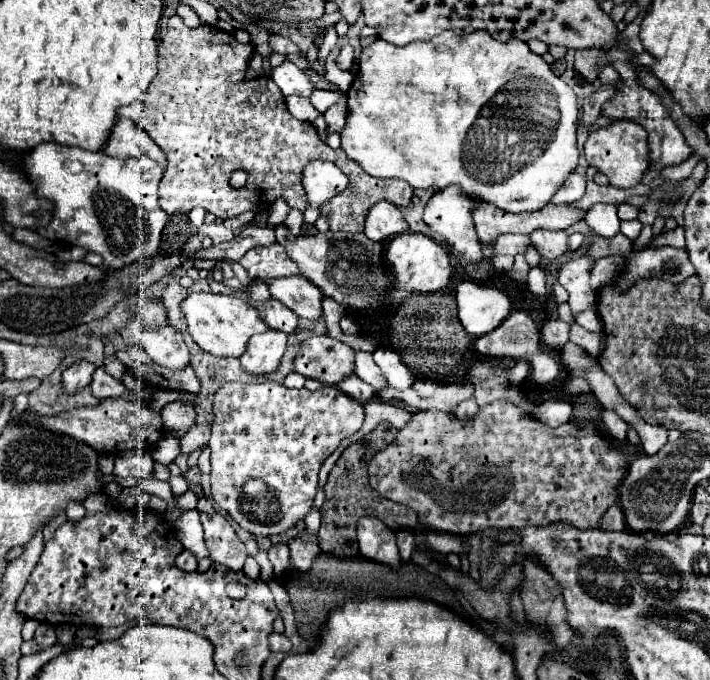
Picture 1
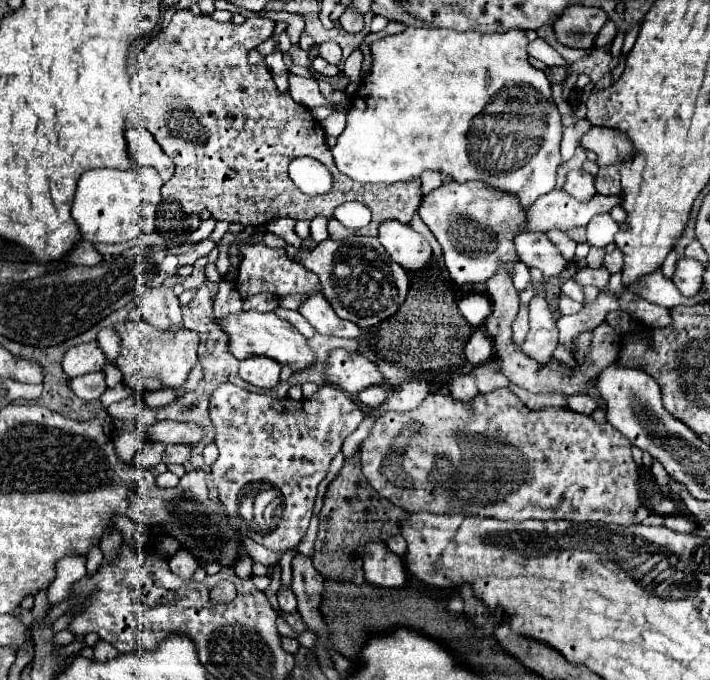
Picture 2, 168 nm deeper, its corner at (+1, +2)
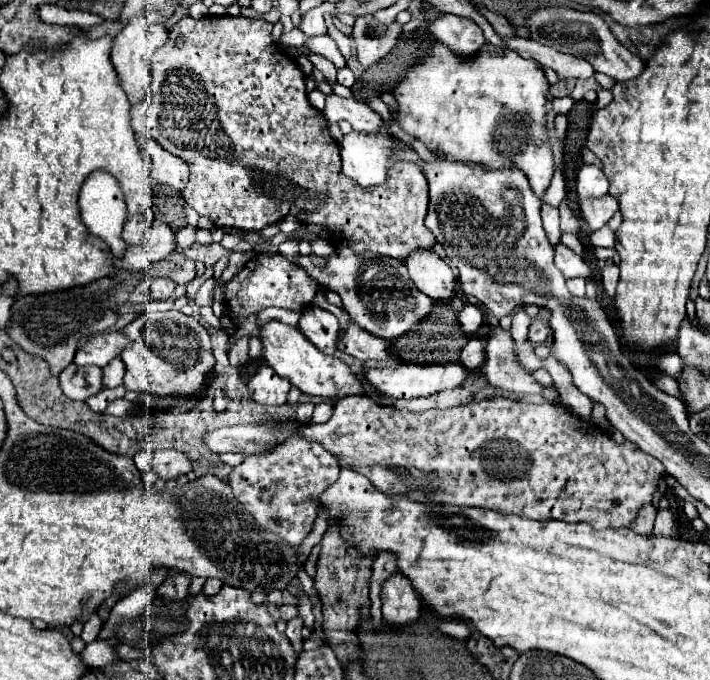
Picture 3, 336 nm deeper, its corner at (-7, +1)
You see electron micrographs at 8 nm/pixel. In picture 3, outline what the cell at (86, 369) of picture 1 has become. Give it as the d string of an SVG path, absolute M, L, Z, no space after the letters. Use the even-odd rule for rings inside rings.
M120 331L96 335L84 347L80 347L76 351L74 365L78 365L78 367L86 367L86 365L106 367L114 357L118 357L122 353L122 349L126 345L128 345L128 339Z

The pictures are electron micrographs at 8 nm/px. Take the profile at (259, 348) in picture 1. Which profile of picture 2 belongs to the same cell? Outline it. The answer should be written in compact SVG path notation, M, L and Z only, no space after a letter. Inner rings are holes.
M248 358L248 360L240 362L238 374L242 380L246 380L250 384L270 390L278 384L280 366L276 366L276 362L272 362L270 358Z

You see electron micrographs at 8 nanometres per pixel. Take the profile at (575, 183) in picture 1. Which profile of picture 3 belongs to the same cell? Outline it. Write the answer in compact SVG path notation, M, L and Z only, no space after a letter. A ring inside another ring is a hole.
M584 165L576 177L576 193L580 199L608 195L608 179L596 165Z

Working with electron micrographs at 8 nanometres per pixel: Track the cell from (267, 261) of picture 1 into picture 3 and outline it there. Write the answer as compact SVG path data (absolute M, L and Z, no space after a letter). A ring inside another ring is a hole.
M260 253L260 255L252 257L244 265L244 269L228 283L226 293L224 293L224 301L232 311L234 323L242 323L248 315L262 311L264 307L284 307L284 309L302 311L304 307L312 305L314 299L318 295L322 295L324 291L326 289L316 279L312 279L312 275L308 275L306 269L288 261L284 255ZM230 285L236 285L236 287L230 287Z

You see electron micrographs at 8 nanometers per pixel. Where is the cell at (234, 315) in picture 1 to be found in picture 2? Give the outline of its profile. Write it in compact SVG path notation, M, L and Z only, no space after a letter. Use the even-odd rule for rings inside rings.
M240 312L230 314L226 320L218 320L220 328L230 336L230 352L238 360L246 360L252 356L266 356L276 360L282 366L290 366L292 372L300 372L312 364L316 364L316 356L308 346L308 340L288 322L278 318L274 312Z

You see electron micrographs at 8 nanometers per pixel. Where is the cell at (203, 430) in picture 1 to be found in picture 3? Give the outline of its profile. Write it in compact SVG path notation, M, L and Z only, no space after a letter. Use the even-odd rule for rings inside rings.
M160 449L154 453L152 471L160 475L160 479L176 479L178 475L192 471L192 461L186 453L174 449Z

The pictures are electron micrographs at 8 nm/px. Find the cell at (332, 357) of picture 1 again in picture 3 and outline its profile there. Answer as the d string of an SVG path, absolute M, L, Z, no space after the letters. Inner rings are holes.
M404 363L398 369L388 369L388 367L364 369L364 377L370 385L374 385L380 393L384 393L388 397L412 399L412 397L422 397L422 395L434 395L434 393L444 391L444 389L462 387L462 381L466 377L466 367L462 363L446 363L446 365L410 365L410 363Z

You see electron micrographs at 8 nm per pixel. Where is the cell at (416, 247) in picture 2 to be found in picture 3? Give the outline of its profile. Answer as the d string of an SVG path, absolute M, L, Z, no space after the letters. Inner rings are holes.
M434 249L428 251L412 251L404 265L410 273L410 279L422 293L432 299L450 299L454 295L456 279L448 263L444 263Z

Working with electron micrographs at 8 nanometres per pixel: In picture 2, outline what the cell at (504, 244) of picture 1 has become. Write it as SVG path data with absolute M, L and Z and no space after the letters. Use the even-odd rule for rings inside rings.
M522 232L516 236L514 244L520 260L528 268L538 268L546 278L562 274L568 264L544 232Z

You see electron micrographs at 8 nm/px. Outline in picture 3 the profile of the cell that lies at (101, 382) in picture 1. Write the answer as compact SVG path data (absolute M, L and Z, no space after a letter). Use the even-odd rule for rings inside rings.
M68 365L60 373L60 385L64 395L76 401L86 401L88 397L100 393L102 385L102 369L100 367L76 367Z

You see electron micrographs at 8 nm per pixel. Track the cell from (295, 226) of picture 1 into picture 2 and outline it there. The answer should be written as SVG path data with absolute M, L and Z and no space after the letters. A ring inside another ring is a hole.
M278 218L278 220L268 222L268 224L266 224L266 230L278 234L278 236L284 238L290 246L300 248L302 246L302 240L296 236L296 232L294 232L294 224L296 224L296 222L294 222L292 218Z

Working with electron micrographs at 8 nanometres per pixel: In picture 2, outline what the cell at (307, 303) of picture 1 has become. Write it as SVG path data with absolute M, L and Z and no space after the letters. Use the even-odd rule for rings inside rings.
M322 294L306 296L304 304L298 308L300 314L316 328L318 334L326 336L340 336L340 338L360 338L360 328L348 320L342 320L332 306L328 306L328 300Z

